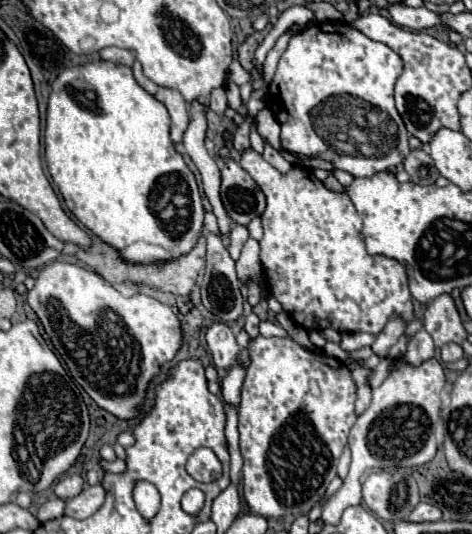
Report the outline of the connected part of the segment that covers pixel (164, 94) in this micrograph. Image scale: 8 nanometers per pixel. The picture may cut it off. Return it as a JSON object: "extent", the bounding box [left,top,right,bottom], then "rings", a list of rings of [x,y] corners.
{"extent":[132,61,190,143],"rings":[[[138,61],[132,65],[132,71],[134,71],[134,79],[138,81],[138,85],[166,105],[166,109],[168,109],[168,113],[170,113],[170,119],[172,119],[170,137],[172,137],[174,143],[180,143],[180,141],[182,141],[182,135],[184,135],[184,131],[186,131],[186,127],[188,127],[188,121],[190,121],[190,117],[188,117],[188,107],[186,107],[184,97],[180,95],[178,89],[170,89],[170,87],[156,85],[156,83],[150,81],[148,77],[144,77],[142,67],[140,67]]]}

